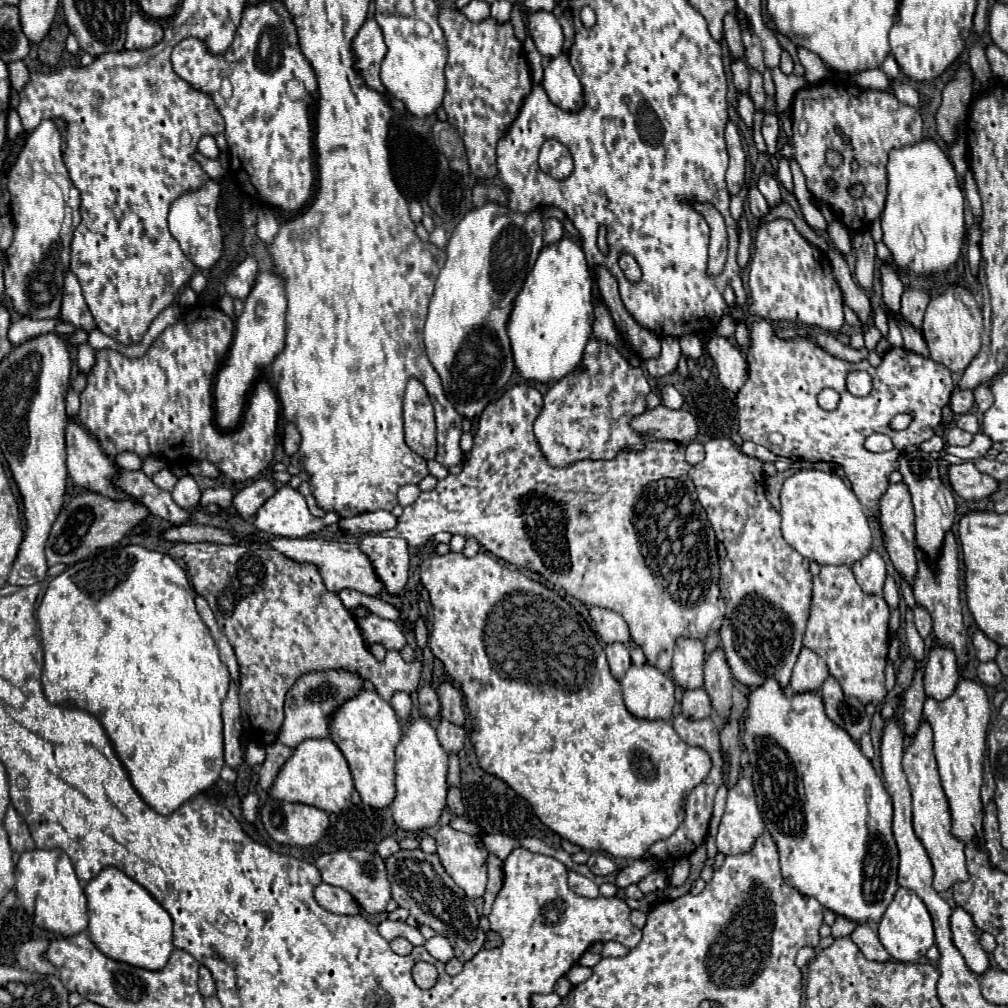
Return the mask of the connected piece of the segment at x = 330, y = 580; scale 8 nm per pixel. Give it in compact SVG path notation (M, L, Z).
M270 538L270 540L256 540L256 542L278 550L280 554L284 554L286 558L298 564L316 566L324 580L324 586L330 592L340 592L344 588L350 588L368 596L376 596L378 592L382 592L382 584L380 580L376 580L368 556L360 552L356 542L336 542L336 540L322 540L322 538Z

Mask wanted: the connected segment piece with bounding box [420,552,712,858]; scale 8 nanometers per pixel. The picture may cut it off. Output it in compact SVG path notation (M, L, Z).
M448 552L444 556L434 554L426 558L420 566L420 578L424 588L430 594L432 604L432 626L430 626L430 638L428 646L444 666L444 672L448 678L460 688L460 692L466 698L468 714L472 720L472 746L478 756L478 764L484 772L504 780L516 794L520 794L536 812L540 822L560 834L562 838L570 840L572 844L578 844L580 848L588 852L606 852L614 858L642 858L646 850L658 842L674 834L674 830L680 826L684 818L684 800L710 772L712 760L710 754L704 748L690 746L674 732L672 724L666 720L642 720L628 712L622 700L622 688L620 682L610 674L606 654L596 640L592 628L580 616L558 592L550 590L548 586L530 580L520 570L512 570L504 566L500 560L486 552L478 552L476 556L468 558L462 552Z

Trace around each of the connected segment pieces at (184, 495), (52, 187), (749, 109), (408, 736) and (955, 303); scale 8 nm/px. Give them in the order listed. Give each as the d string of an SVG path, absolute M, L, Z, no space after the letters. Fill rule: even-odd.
M186 474L182 478L178 478L174 490L172 490L172 498L176 500L176 504L180 504L182 508L194 508L200 502L200 488L198 482Z
M42 120L28 136L16 164L8 174L8 192L12 196L10 212L14 220L14 238L6 250L4 296L10 298L12 310L32 320L50 320L60 314L62 280L68 272L70 240L80 222L80 196L62 164L62 138L52 120ZM70 212L70 218L66 216ZM68 218L68 230L64 222Z
M740 94L738 96L738 114L740 114L740 118L744 120L744 124L748 126L748 130L750 130L750 134L754 132L754 104L752 104L752 100L750 100L750 96L748 94Z
M424 716L412 720L408 732L404 732L396 746L396 798L390 804L394 822L404 830L434 826L446 806L446 776L448 754L436 738L436 728Z
M950 286L942 294L934 296L926 308L922 334L932 360L942 362L950 372L964 372L980 350L982 336L982 312L972 292L962 286Z

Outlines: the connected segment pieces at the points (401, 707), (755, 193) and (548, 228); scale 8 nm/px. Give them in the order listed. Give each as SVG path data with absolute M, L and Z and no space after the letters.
M396 692L396 694L392 696L390 704L392 704L392 708L396 710L396 714L398 714L398 718L400 718L402 722L404 722L404 720L408 720L412 704L410 704L410 696L408 696L406 692Z
M748 188L746 200L748 200L750 212L754 214L754 218L762 218L762 216L766 216L766 212L770 210L770 206L768 206L766 198L760 194L760 190L758 190L758 188Z
M548 218L544 222L544 244L554 244L564 236L564 228L560 224L560 220L556 218Z

